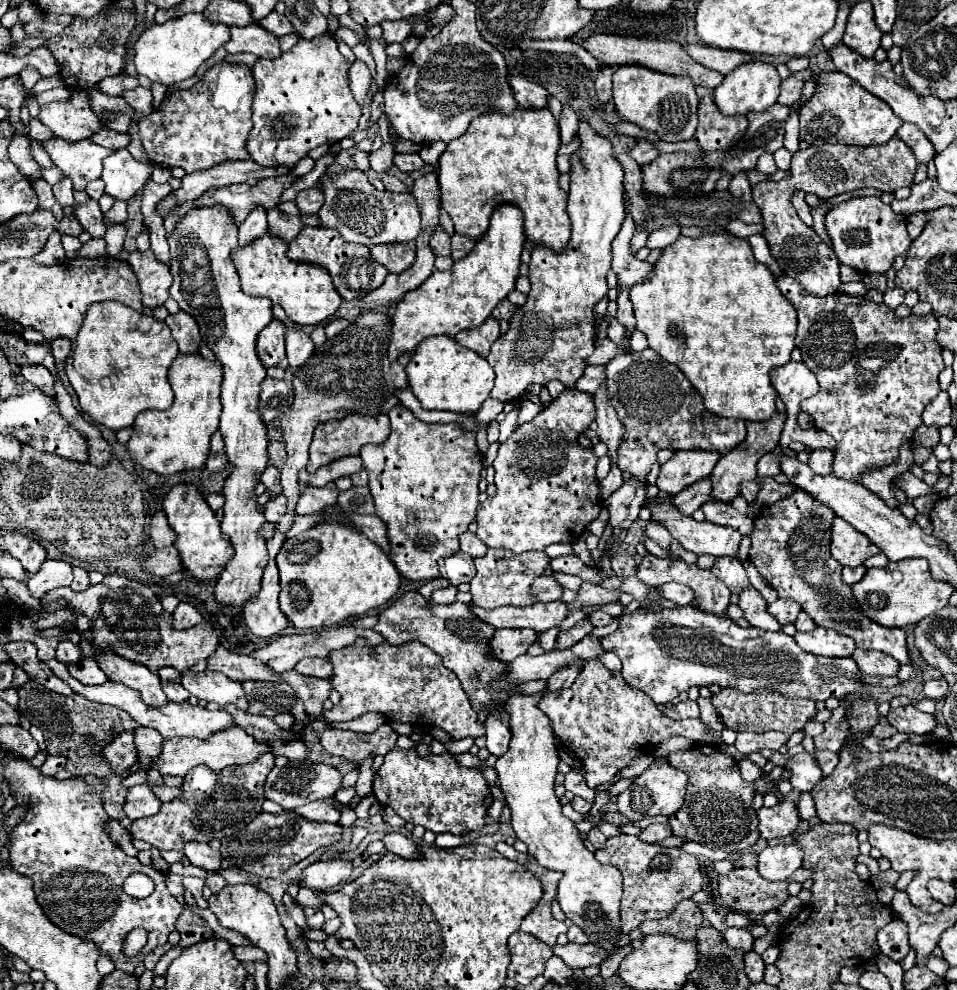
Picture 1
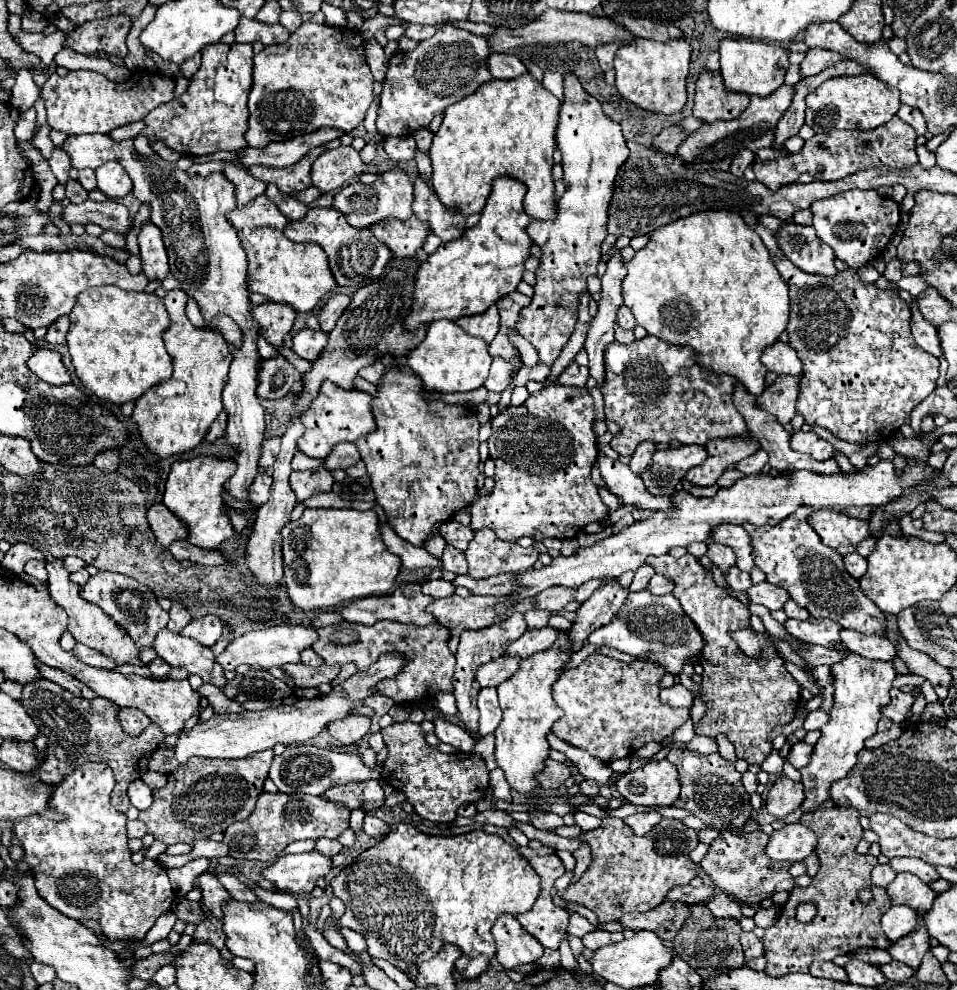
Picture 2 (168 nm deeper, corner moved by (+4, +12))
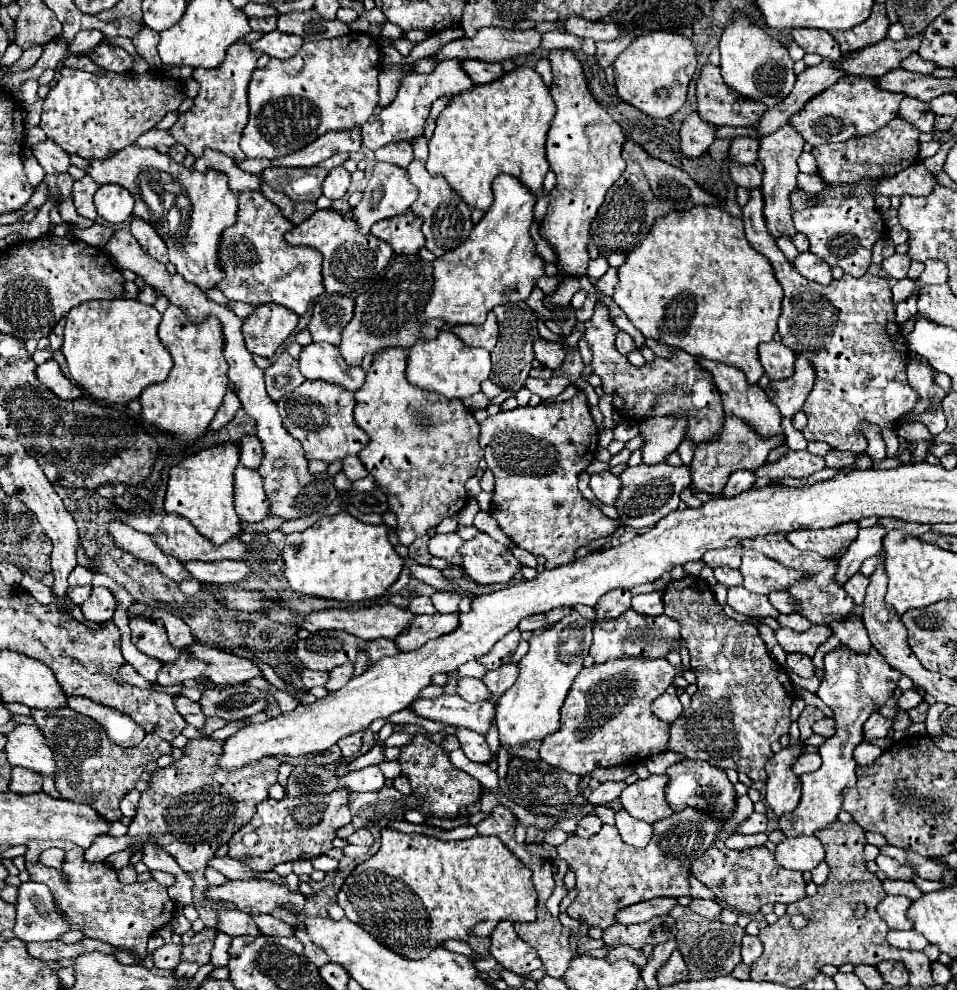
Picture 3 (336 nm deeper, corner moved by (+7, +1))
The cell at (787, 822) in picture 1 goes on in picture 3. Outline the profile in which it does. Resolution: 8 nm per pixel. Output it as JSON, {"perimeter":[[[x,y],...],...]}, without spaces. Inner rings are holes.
{"perimeter":[[[801,745],[787,747],[765,763],[765,771],[767,771],[765,799],[771,811],[775,813],[775,817],[791,813],[799,803],[801,781],[791,771],[791,765],[799,755],[801,755]]]}

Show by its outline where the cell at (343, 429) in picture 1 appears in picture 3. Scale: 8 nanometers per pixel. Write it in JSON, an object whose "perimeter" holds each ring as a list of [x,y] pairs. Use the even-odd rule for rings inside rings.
{"perimeter":[[[305,381],[295,391],[277,401],[283,427],[303,445],[307,459],[319,459],[325,463],[341,461],[347,455],[359,455],[369,443],[369,435],[357,427],[353,419],[355,397],[347,389],[327,381]]]}

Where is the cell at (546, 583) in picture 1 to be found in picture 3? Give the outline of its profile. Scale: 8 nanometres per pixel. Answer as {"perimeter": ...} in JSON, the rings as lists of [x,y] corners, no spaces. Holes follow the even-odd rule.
{"perimeter":[[[437,591],[431,599],[433,599],[433,605],[437,607],[439,613],[455,613],[457,611],[457,605],[459,601],[467,597],[467,595],[461,595],[461,593],[455,593],[455,591]]]}

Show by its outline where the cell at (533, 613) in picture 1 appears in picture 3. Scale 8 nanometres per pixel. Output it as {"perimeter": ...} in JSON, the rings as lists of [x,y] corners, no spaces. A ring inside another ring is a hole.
{"perimeter":[[[433,613],[433,615],[417,615],[411,621],[411,627],[403,631],[395,643],[401,651],[413,651],[423,643],[437,639],[445,633],[451,633],[459,627],[459,613]]]}

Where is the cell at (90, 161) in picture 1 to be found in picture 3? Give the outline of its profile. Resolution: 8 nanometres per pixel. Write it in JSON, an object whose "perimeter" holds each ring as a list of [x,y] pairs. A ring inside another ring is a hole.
{"perimeter":[[[129,145],[125,151],[109,155],[109,159],[89,159],[85,173],[99,185],[117,183],[127,187],[135,197],[133,215],[151,223],[157,235],[161,235],[177,273],[203,293],[217,287],[221,277],[225,277],[217,259],[221,231],[237,219],[237,195],[229,191],[223,173],[185,169],[157,149],[143,149],[137,145]]]}

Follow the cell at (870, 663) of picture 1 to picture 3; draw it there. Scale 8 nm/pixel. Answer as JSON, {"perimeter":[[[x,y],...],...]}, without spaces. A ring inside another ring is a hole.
{"perimeter":[[[847,619],[845,623],[831,623],[829,627],[831,627],[833,635],[841,641],[841,645],[849,647],[849,651],[853,651],[853,653],[869,653],[871,651],[869,635],[861,621]]]}

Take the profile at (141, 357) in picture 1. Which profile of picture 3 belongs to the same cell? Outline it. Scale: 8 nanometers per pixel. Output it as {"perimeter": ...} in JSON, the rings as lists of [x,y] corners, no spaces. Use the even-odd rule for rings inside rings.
{"perimeter":[[[137,299],[87,301],[69,311],[63,355],[71,379],[93,399],[127,405],[153,383],[163,383],[173,367],[171,355],[157,337],[161,313]]]}

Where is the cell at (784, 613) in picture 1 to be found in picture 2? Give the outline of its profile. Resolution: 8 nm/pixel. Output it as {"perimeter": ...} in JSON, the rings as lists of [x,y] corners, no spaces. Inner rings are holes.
{"perimeter":[[[768,582],[750,586],[746,594],[754,604],[762,604],[768,610],[780,610],[788,600],[788,594],[782,592],[782,588],[776,588],[774,584],[768,584]]]}

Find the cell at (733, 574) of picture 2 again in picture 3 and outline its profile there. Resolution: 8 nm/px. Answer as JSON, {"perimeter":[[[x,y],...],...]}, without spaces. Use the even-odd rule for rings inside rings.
{"perimeter":[[[717,567],[715,569],[715,579],[725,585],[725,587],[737,587],[743,583],[743,577],[737,569],[729,569],[729,567]]]}

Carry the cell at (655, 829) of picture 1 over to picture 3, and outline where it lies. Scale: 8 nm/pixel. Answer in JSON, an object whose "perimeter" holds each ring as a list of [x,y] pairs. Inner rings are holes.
{"perimeter":[[[627,811],[615,813],[615,827],[619,829],[623,841],[633,847],[645,847],[653,835],[653,827],[649,823],[633,819]]]}

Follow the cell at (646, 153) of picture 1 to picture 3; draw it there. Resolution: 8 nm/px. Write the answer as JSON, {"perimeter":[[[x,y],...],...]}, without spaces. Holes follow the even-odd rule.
{"perimeter":[[[697,111],[683,119],[679,137],[681,137],[679,149],[681,149],[681,155],[683,155],[683,157],[699,157],[699,155],[705,153],[705,151],[709,149],[709,145],[715,141],[713,125],[705,123],[705,121],[697,115]]]}

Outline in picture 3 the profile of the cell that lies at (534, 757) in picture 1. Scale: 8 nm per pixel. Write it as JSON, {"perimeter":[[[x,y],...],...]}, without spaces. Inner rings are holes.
{"perimeter":[[[571,611],[549,631],[529,639],[529,651],[519,661],[519,679],[511,689],[501,695],[497,703],[497,729],[501,747],[511,755],[511,751],[525,747],[533,739],[543,739],[559,729],[559,709],[571,689],[573,679],[583,669],[583,657],[591,645],[593,623],[583,619],[577,611]]]}

